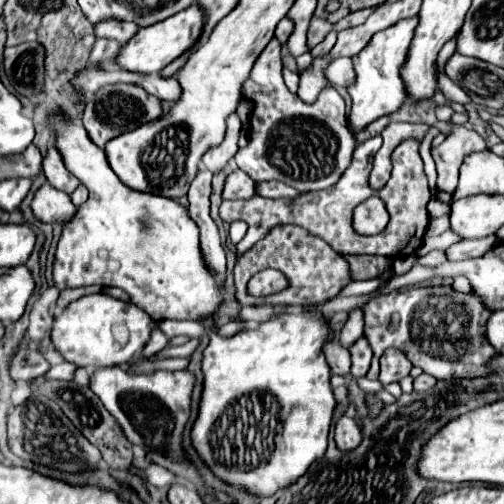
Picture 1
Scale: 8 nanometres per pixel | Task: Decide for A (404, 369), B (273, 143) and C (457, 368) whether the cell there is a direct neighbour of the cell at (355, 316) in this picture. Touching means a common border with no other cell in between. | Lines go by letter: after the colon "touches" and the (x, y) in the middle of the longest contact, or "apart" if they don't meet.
A: apart
B: apart
C: touches (363, 320)

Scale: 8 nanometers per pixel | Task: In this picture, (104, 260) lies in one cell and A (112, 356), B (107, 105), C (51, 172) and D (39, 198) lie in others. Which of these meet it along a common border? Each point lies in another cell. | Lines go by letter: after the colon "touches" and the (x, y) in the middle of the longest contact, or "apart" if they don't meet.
A: touches (145, 310)
B: touches (89, 137)
C: touches (64, 162)
D: touches (72, 217)

